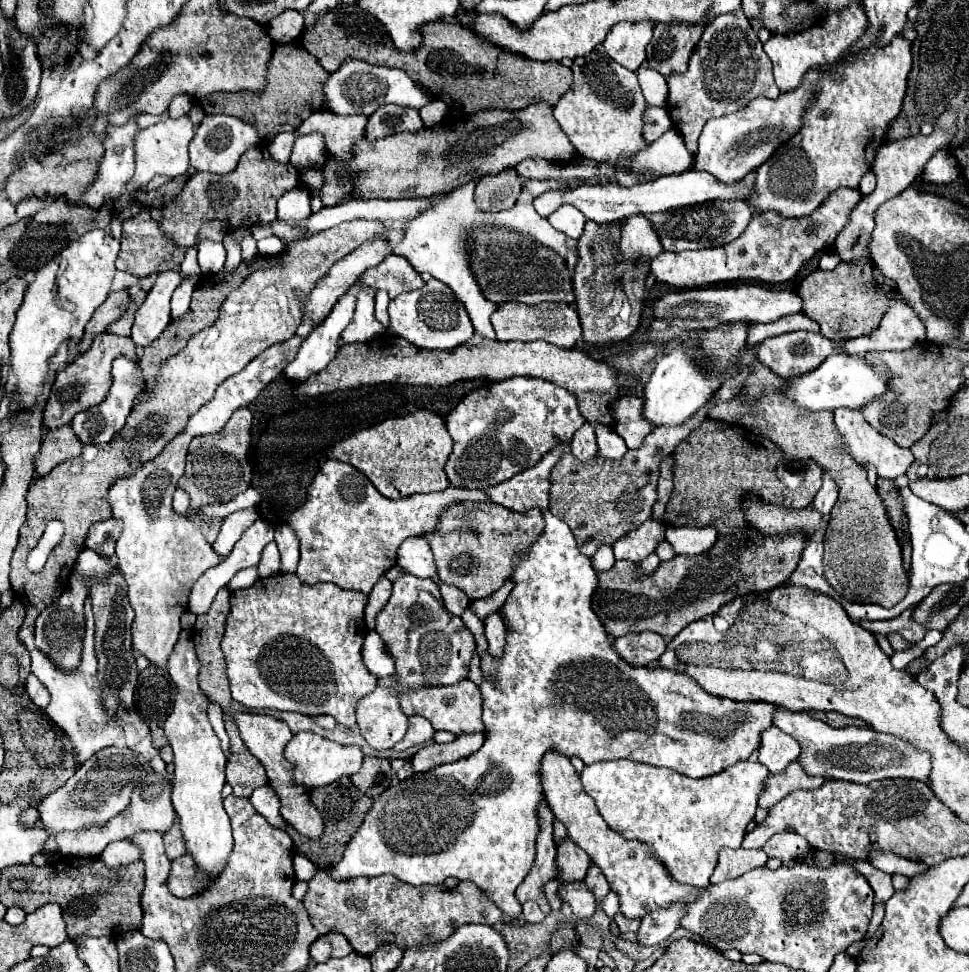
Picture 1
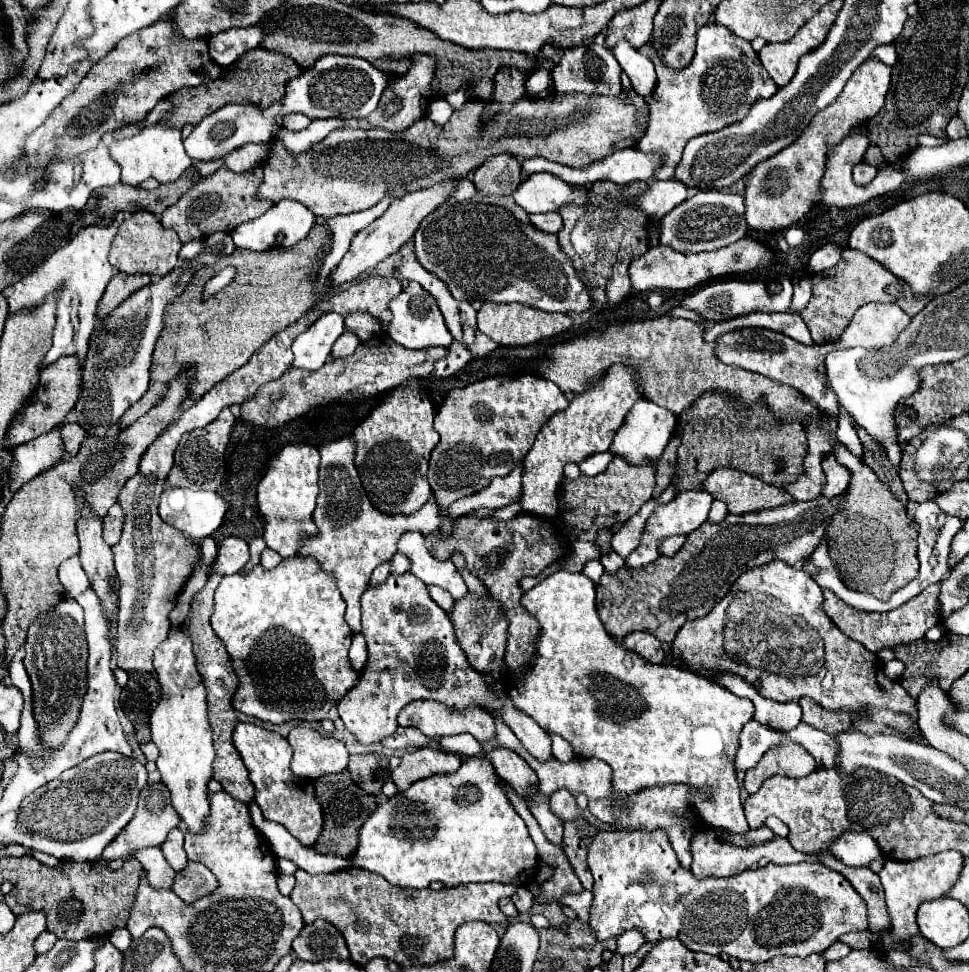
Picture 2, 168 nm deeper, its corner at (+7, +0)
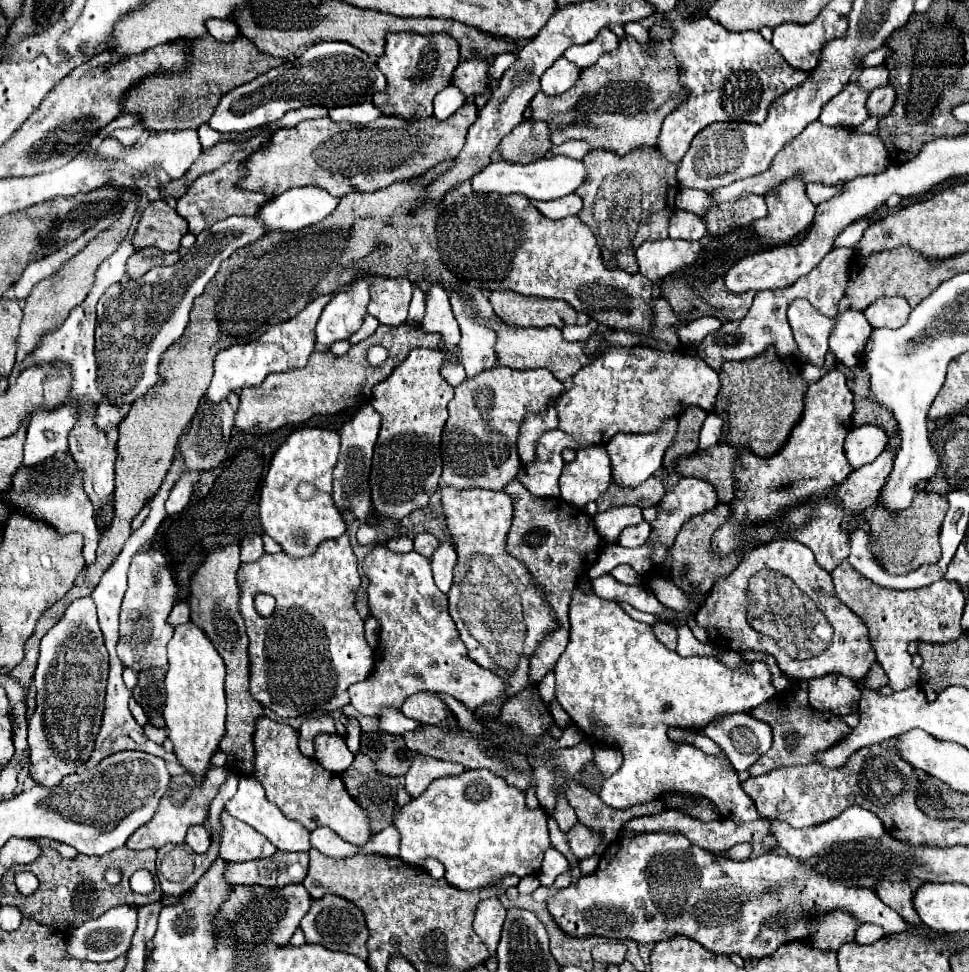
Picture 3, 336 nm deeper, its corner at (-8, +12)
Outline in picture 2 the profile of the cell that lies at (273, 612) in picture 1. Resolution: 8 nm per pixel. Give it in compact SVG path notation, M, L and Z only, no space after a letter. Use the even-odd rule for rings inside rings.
M291 557L283 559L271 571L265 571L261 565L257 565L247 575L225 575L215 591L215 611L211 625L217 637L225 643L231 665L239 679L239 687L233 695L233 707L237 711L271 723L291 719L339 719L337 701L341 701L345 693L357 685L359 673L347 659L353 633L345 621L345 601L333 577L323 573L317 561L311 561L311 557Z

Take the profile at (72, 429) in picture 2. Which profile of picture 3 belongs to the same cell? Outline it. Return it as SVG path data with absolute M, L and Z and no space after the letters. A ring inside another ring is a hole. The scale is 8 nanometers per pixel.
M98 405L96 411L96 425L104 431L110 431L112 427L118 427L124 419L124 413L116 405Z

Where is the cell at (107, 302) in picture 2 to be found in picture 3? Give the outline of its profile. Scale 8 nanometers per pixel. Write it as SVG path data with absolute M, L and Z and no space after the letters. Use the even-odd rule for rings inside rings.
M146 247L136 251L130 259L128 259L128 277L136 279L142 277L146 271L150 271L156 265L172 265L180 259L180 251L174 253L164 253L156 247Z

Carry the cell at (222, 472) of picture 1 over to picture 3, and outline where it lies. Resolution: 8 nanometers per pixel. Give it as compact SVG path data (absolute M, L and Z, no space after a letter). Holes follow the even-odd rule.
M228 393L228 397L218 405L214 405L206 397L200 401L198 411L196 411L188 431L180 437L180 443L178 443L178 447L180 447L180 451L186 459L188 471L206 471L206 469L218 467L220 461L226 457L236 405L238 405L238 395L236 393Z

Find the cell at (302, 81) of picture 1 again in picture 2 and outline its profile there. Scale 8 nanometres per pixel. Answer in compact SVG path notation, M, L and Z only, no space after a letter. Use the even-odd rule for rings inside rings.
M253 49L245 55L241 55L233 67L231 67L231 75L227 69L227 77L223 77L221 81L207 81L201 87L185 87L179 89L177 93L173 93L169 99L173 103L173 111L161 119L161 123L169 123L169 125L177 125L183 127L185 123L197 125L203 117L211 115L213 111L221 109L221 105L227 103L253 103L261 109L269 107L273 101L279 101L285 97L285 85L287 81L299 77L303 73L303 69L289 59L289 55L283 53L275 53L269 49Z

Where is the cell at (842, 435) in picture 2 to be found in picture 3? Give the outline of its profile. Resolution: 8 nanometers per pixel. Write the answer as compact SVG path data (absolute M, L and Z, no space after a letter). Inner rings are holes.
M846 311L838 317L836 329L830 335L830 349L836 353L838 361L850 371L858 365L858 357L866 347L866 341L872 333L870 323L860 311Z

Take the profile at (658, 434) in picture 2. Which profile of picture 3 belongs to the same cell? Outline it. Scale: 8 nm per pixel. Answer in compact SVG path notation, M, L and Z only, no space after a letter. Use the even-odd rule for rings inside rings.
M668 419L660 427L660 431L656 431L652 435L634 435L634 433L614 435L606 443L606 451L610 457L610 469L612 469L612 483L632 489L632 487L638 487L640 483L644 483L648 477L652 477L662 467L664 449L668 449L668 445L672 443L672 437L676 435L676 425L678 425L678 419Z

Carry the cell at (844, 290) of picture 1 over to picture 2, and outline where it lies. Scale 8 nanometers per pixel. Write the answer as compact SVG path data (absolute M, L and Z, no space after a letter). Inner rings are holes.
M845 249L835 267L831 267L827 271L821 271L821 273L813 273L811 283L813 283L811 301L807 303L805 309L799 311L799 315L807 323L815 343L833 343L833 341L837 341L839 335L843 333L843 329L853 319L855 311L859 307L867 305L867 303L897 303L907 315L913 317L929 301L929 297L925 297L925 299L913 297L913 293L911 293L909 285L905 285L905 281L901 281L899 277L889 273L875 259L871 259L865 253L859 253L855 249Z

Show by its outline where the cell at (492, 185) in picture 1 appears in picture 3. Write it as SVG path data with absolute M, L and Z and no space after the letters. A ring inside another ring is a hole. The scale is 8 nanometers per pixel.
M534 119L518 123L498 145L502 159L512 163L532 163L542 159L550 147L552 143L548 123Z

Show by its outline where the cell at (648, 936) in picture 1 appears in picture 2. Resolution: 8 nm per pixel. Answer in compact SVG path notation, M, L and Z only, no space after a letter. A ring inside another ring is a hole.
M629 929L623 935L619 935L617 953L621 953L621 955L635 953L635 951L639 951L643 947L643 943L645 943L645 937L643 937L641 929Z

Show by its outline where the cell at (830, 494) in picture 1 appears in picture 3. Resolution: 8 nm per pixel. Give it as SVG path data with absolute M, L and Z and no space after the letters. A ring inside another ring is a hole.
M862 425L848 433L846 437L846 457L854 469L864 463L872 463L888 445L888 435L876 425Z

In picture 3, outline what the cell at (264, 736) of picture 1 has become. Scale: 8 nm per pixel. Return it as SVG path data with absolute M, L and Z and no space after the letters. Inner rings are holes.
M262 717L254 733L254 777L262 783L266 797L284 811L286 817L300 821L308 831L316 827L330 827L344 841L364 845L372 839L368 813L348 795L340 775L322 769L314 759L304 757L298 749L298 733L286 725Z

